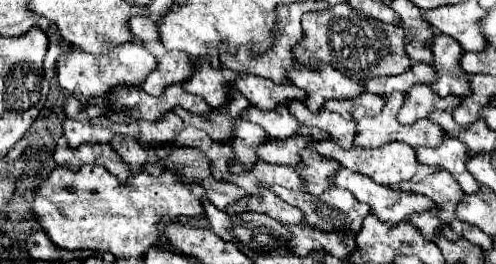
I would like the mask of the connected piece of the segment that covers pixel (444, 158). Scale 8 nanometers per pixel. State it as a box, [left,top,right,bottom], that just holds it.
[414,138,468,178]

